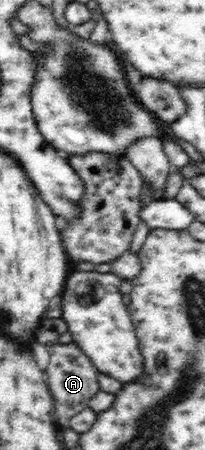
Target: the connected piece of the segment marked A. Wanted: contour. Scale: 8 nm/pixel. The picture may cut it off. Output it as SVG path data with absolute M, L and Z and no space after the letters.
M74 342L67 345L46 346L50 353L50 362L46 368L47 385L54 399L53 422L61 429L69 426L69 420L88 408L90 399L96 395L99 387L99 369L80 350Z

